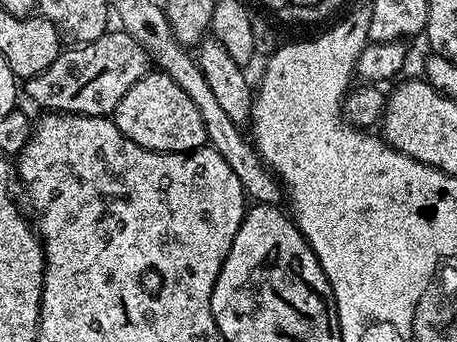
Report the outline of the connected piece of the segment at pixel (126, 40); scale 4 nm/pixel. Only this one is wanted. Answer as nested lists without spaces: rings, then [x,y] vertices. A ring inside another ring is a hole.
[[[108,29],[97,41],[71,45],[60,50],[59,56],[41,73],[26,80],[25,95],[47,113],[65,115],[110,116],[117,101],[142,75],[148,74],[149,56],[128,31]],[[148,63],[148,67],[147,67]]]

